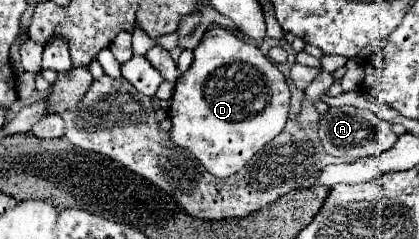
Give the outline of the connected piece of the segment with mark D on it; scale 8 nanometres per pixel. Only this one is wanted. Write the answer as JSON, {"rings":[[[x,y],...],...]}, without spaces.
{"rings":[[[212,26],[206,30],[202,42],[194,50],[194,64],[176,84],[170,106],[170,140],[194,154],[210,174],[216,178],[226,178],[236,174],[260,148],[264,148],[282,132],[288,120],[288,110],[290,90],[284,74],[276,68],[276,64],[272,64],[254,44],[240,40],[226,28]]]}

